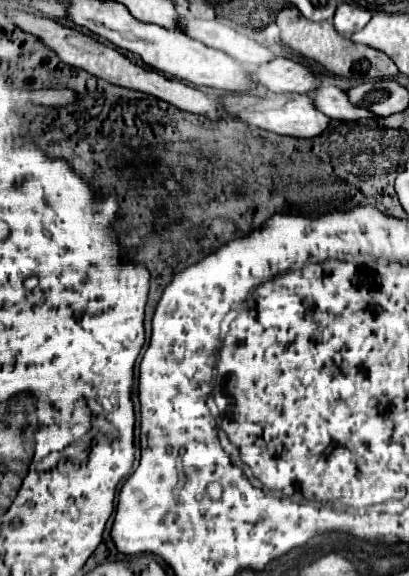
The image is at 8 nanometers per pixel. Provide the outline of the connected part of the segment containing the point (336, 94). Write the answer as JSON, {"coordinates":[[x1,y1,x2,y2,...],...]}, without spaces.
{"coordinates":[[322,85,322,89,318,89,318,93,314,93,314,105,318,105,318,109,322,109,322,113,326,113,328,117,338,119,338,121,378,119,378,115,374,115,372,111,352,105,346,91,338,89,336,85]]}

